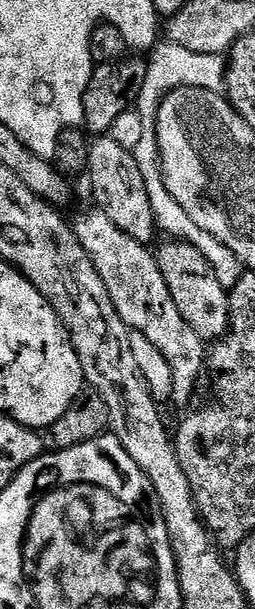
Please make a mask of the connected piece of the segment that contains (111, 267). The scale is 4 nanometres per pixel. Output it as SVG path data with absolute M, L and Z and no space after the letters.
M91 209L76 220L74 219L73 230L79 239L79 244L93 261L101 281L105 281L105 289L109 289L109 297L113 301L121 321L125 321L125 325L131 331L145 336L162 353L165 361L169 361L173 373L171 399L179 403L189 402L195 395L195 386L198 385L199 378L204 378L205 375L205 341L201 337L197 337L197 333L193 333L193 329L189 329L189 321L185 321L185 317L181 317L181 313L177 313L177 305L169 293L169 285L165 285L165 277L161 277L161 269L157 265L152 248L127 236L98 209Z

